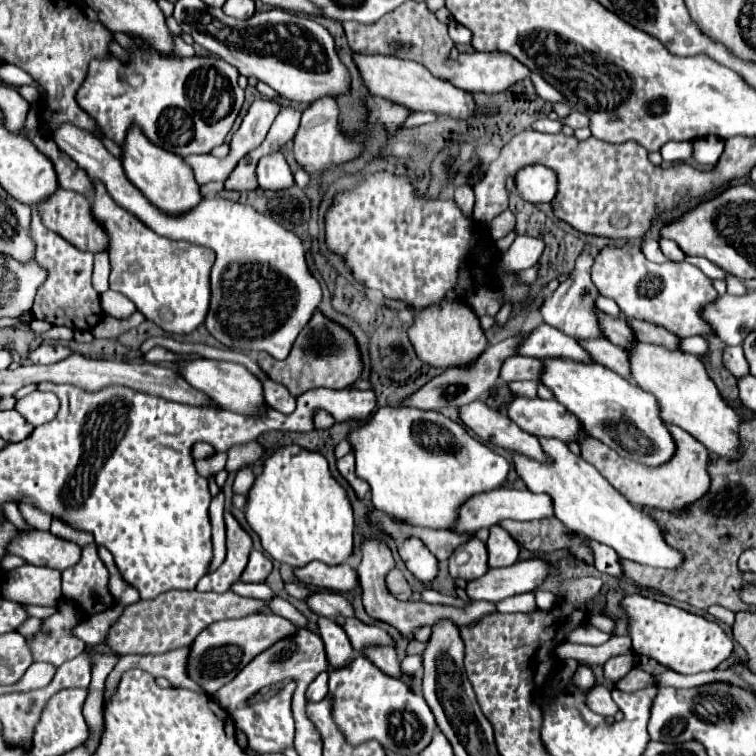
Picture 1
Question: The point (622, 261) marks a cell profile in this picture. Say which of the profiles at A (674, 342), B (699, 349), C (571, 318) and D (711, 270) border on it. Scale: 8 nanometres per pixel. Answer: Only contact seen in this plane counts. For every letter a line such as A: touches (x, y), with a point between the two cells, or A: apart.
A: touches (655, 324)
B: touches (691, 336)
C: touches (591, 278)
D: touches (698, 268)

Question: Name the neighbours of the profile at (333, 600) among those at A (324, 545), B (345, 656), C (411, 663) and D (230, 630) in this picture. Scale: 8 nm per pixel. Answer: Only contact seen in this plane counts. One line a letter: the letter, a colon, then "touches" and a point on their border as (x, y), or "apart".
A: apart
B: touches (327, 617)
C: apart
D: apart

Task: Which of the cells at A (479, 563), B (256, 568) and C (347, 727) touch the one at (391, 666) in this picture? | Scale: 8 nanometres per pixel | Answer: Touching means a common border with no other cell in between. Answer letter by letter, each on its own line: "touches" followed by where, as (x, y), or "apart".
A: apart
B: apart
C: touches (385, 672)

